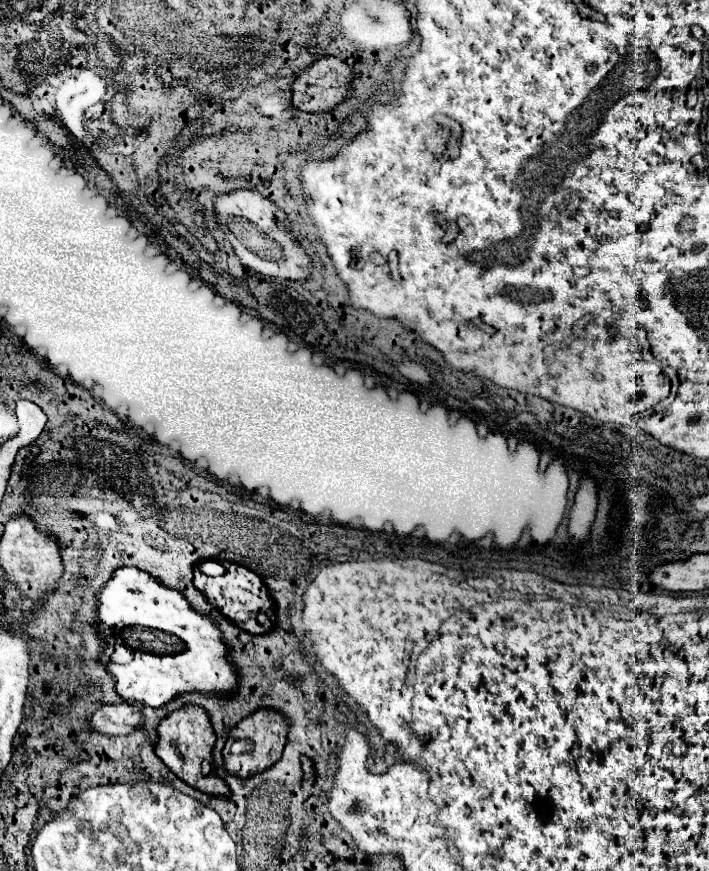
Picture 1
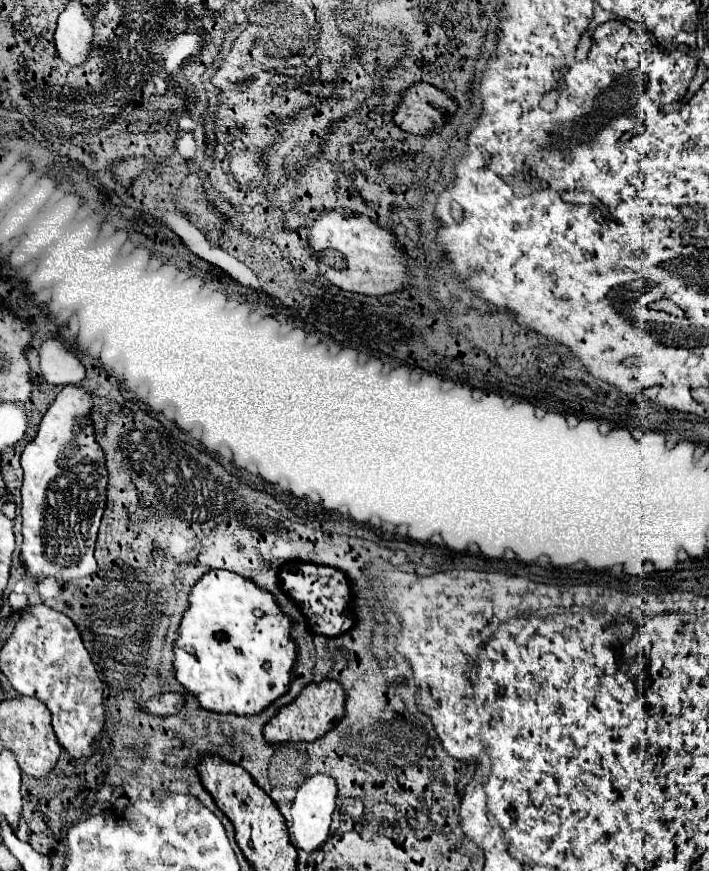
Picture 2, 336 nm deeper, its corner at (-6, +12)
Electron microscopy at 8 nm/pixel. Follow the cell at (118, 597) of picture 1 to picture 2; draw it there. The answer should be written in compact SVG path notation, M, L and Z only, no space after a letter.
M210 570L192 586L188 608L176 630L172 668L176 680L198 698L202 708L220 714L258 714L288 690L294 660L296 648L290 638L290 618L280 612L272 594L228 570Z

